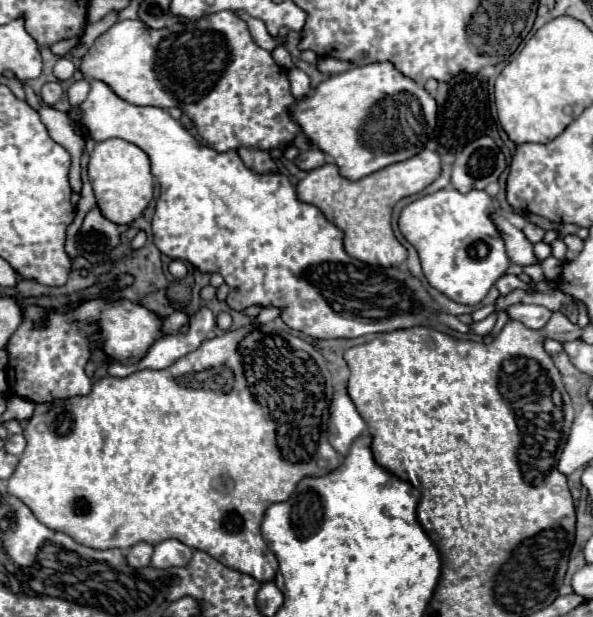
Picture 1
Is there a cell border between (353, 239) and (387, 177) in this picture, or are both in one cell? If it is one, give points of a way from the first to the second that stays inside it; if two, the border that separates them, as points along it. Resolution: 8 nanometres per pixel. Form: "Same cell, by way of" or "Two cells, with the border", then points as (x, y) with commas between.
Same cell, by way of (351, 237), (360, 205)

